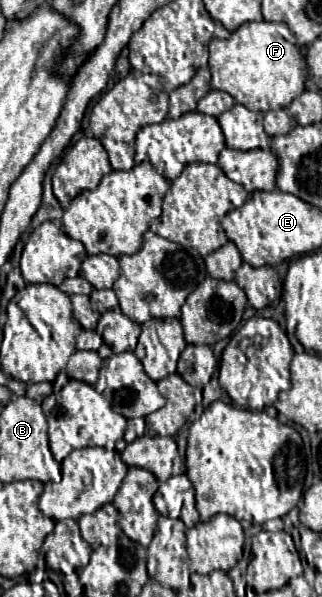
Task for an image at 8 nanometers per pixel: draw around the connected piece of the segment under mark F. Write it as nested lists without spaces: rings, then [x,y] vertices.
[[[245,22],[227,40],[213,38],[208,44],[208,66],[211,68],[211,88],[229,92],[235,102],[251,110],[281,110],[305,90],[305,58],[297,48],[293,33],[283,22]]]

